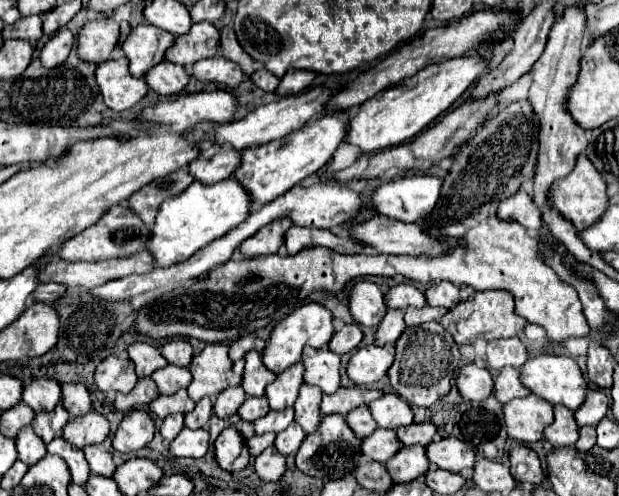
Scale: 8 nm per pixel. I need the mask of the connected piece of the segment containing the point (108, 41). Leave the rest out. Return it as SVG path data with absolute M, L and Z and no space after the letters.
M100 18L88 22L84 30L78 34L78 56L86 62L106 62L110 52L118 44L120 28L112 18Z

